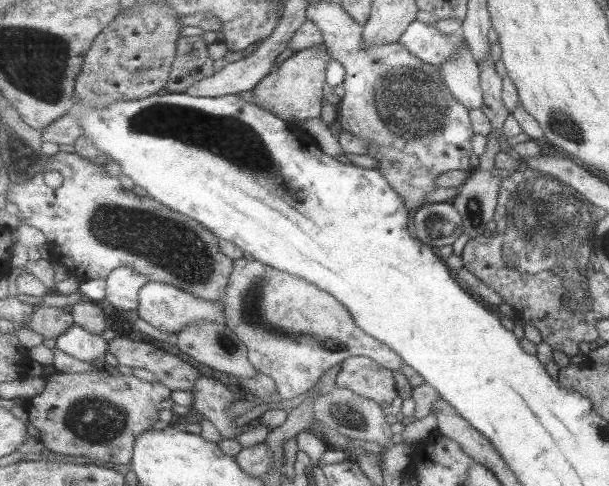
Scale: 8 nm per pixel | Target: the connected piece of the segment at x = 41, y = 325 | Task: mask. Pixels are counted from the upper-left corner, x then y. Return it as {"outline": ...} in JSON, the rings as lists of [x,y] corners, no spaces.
{"outline":[[[38,305],[33,316],[20,326],[34,329],[48,339],[57,340],[75,324],[73,312],[64,311],[64,308]]]}

